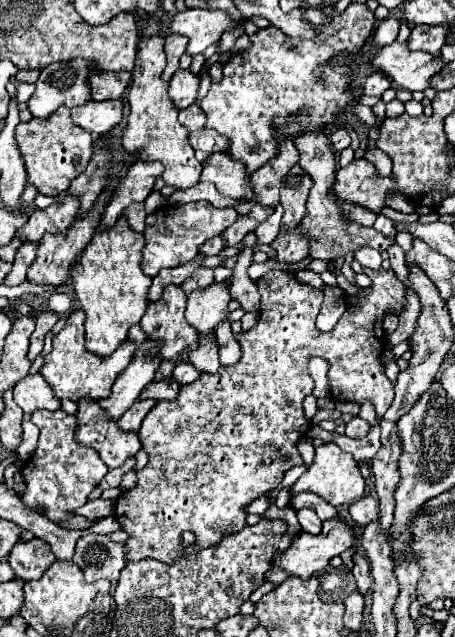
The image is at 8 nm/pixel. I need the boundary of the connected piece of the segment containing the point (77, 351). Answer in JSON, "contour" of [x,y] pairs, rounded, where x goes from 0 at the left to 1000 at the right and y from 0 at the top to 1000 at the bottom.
{"contour":[[[182,487],[156,490],[156,496],[147,499],[147,512],[130,524],[116,527],[116,549],[112,549],[112,556],[99,559],[99,571],[86,581],[86,587],[116,609],[116,615],[130,628],[152,625],[152,628],[169,631],[187,622],[200,622],[204,628],[235,625],[244,619],[244,606],[248,606],[253,593],[284,575],[292,553],[297,553],[297,540],[288,540],[288,537],[270,537],[270,546],[257,546],[235,562],[218,562],[218,559],[191,553],[182,543],[187,540],[182,502],[187,502]]]}

